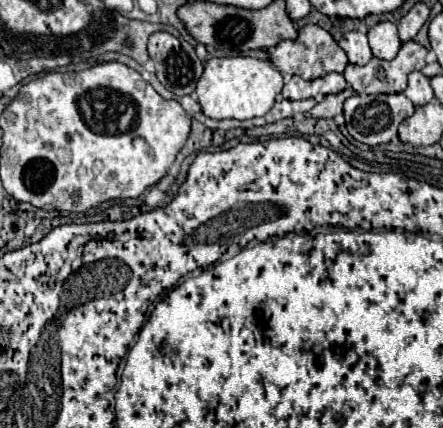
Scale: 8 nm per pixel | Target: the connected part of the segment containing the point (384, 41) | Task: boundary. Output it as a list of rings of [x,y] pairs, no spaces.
[[[378,22],[368,30],[368,42],[370,50],[376,58],[392,60],[400,50],[400,38],[396,24],[392,22]]]

